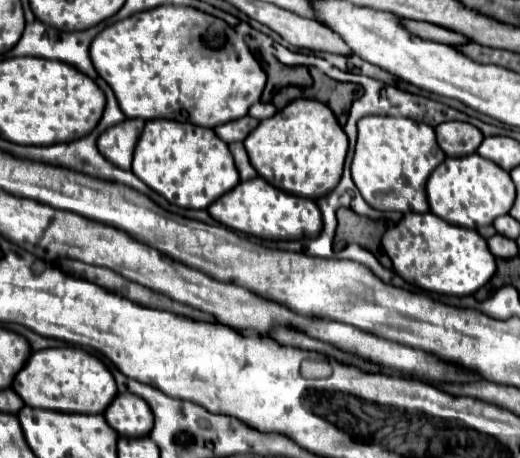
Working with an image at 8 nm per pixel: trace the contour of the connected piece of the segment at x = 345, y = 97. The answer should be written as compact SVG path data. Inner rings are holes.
M312 67L312 77L314 77L314 85L306 87L306 89L298 89L298 87L286 87L280 91L280 99L276 95L276 105L278 109L282 109L286 103L290 103L292 99L298 97L306 97L306 99L316 99L320 103L326 103L340 125L346 123L348 111L352 101L356 99L356 85L352 83L338 83L334 79L330 79L328 75L324 75L322 71L318 71L316 67Z

